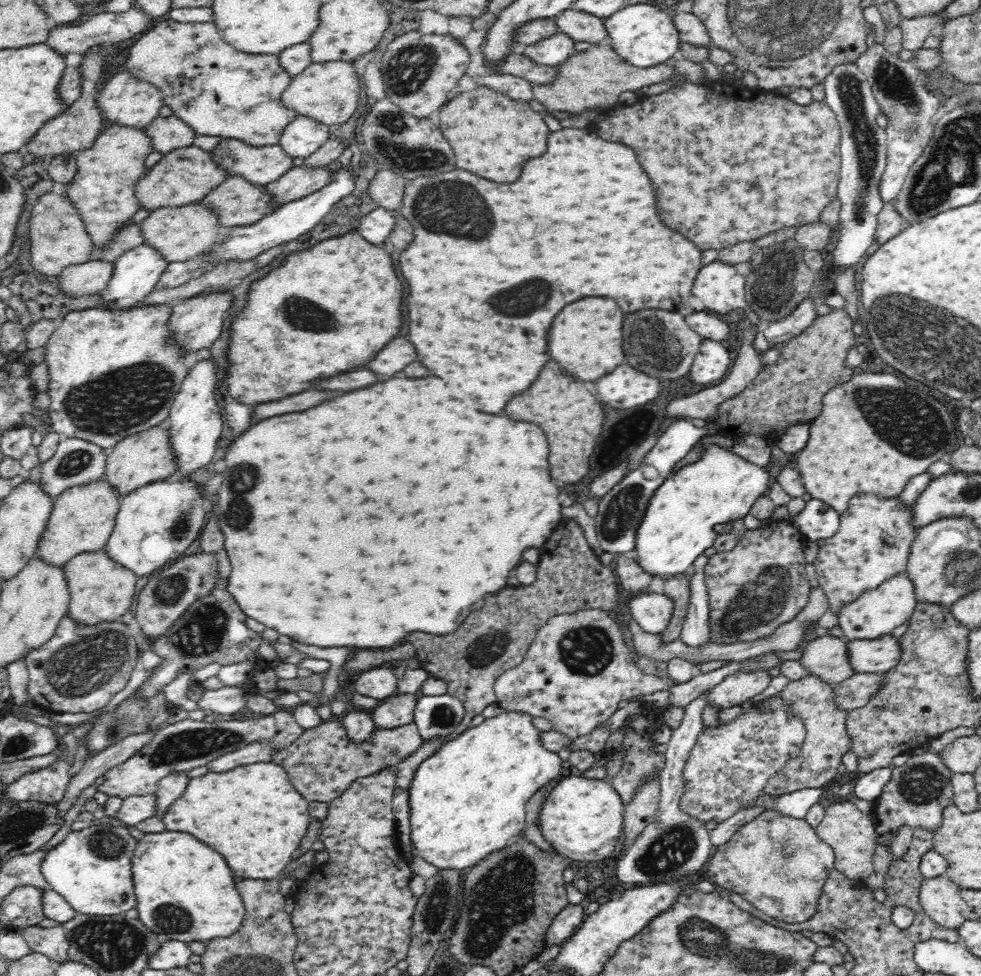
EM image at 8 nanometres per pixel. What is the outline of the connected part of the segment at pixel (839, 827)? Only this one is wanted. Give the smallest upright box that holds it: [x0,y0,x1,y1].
[816,801,876,880]

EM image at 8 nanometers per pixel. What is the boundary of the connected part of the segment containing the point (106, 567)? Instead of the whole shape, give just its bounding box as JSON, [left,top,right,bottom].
[64,548,141,624]

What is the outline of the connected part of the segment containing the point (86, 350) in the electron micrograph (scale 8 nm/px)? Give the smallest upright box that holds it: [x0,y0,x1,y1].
[45,303,191,449]

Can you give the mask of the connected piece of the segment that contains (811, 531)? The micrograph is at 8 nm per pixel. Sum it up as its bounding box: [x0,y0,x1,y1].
[788,499,840,541]

